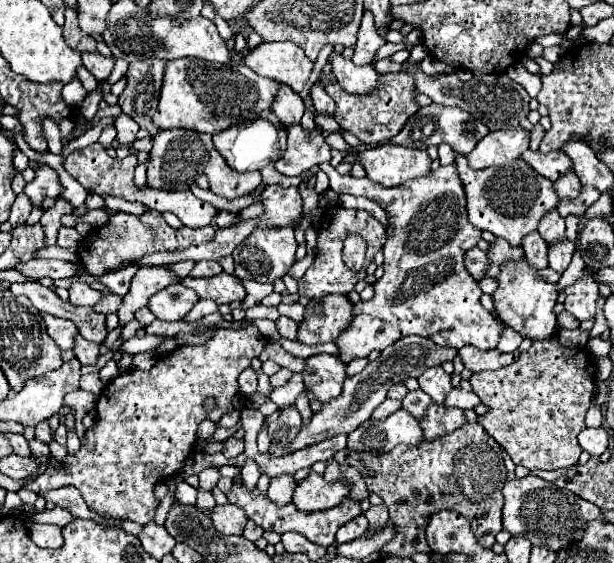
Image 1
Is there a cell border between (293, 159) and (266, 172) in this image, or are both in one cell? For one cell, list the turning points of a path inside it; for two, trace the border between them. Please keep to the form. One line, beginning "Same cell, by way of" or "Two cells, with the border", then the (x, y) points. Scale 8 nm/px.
Two cells, with the border (274, 164), (275, 169), (277, 169), (277, 171), (280, 171), (283, 175), (286, 176), (299, 176), (304, 173), (307, 173)

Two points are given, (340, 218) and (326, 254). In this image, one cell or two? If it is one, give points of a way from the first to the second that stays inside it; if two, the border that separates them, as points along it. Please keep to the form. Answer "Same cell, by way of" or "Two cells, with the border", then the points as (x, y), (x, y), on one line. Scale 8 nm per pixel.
Same cell, by way of (323, 245)

